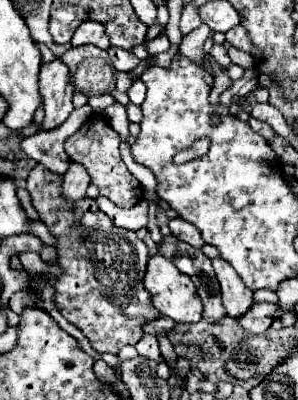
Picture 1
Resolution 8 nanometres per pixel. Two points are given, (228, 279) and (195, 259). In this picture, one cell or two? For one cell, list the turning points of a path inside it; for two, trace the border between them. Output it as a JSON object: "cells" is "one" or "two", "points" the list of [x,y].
{"cells":"two","points":[[212,259],[213,269],[216,273],[217,281],[220,285],[223,307],[225,307],[226,309],[226,316]]}

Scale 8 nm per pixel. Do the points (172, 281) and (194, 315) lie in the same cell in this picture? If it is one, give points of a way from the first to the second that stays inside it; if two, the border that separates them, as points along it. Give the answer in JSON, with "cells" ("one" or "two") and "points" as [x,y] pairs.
{"cells":"one","points":[[179,300]]}

